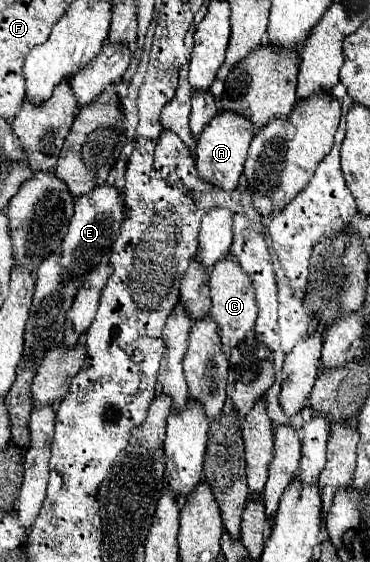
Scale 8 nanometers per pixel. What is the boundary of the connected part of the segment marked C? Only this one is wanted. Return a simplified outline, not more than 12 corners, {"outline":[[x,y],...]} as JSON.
{"outline":[[229,251],[213,265],[211,315],[223,347],[255,325],[253,281]]}

